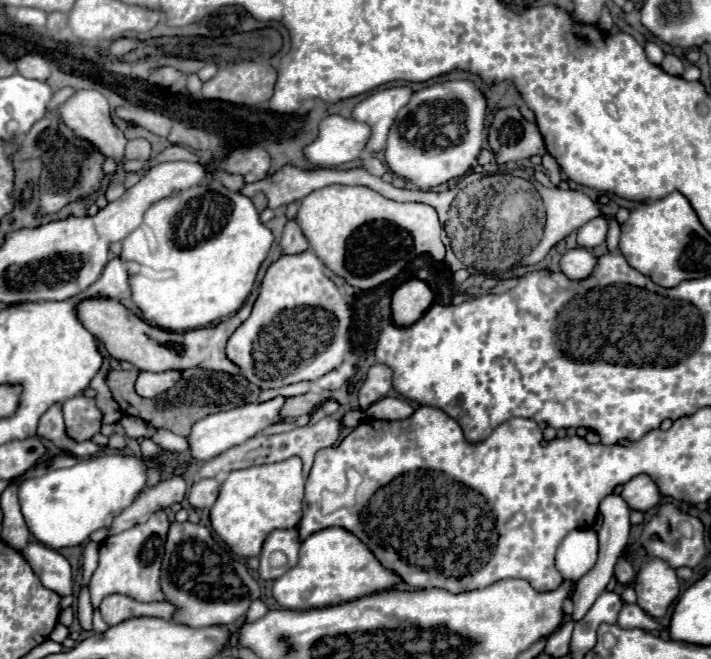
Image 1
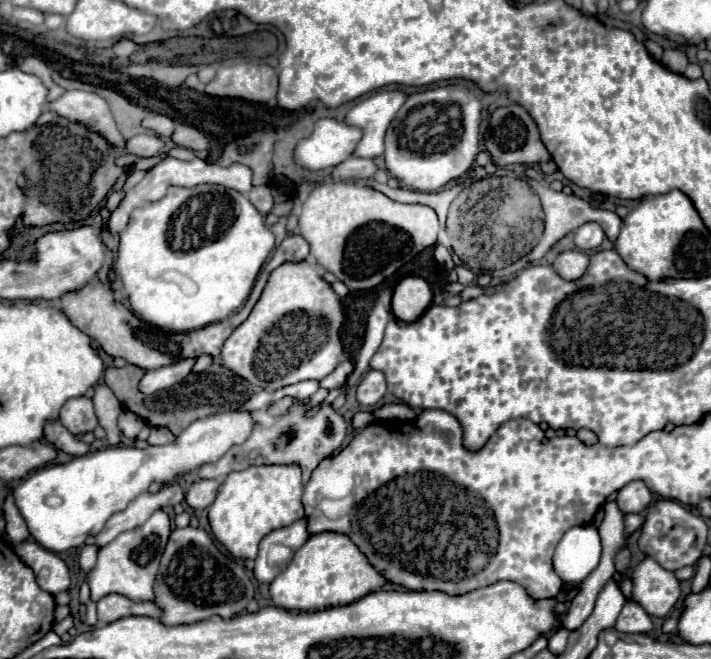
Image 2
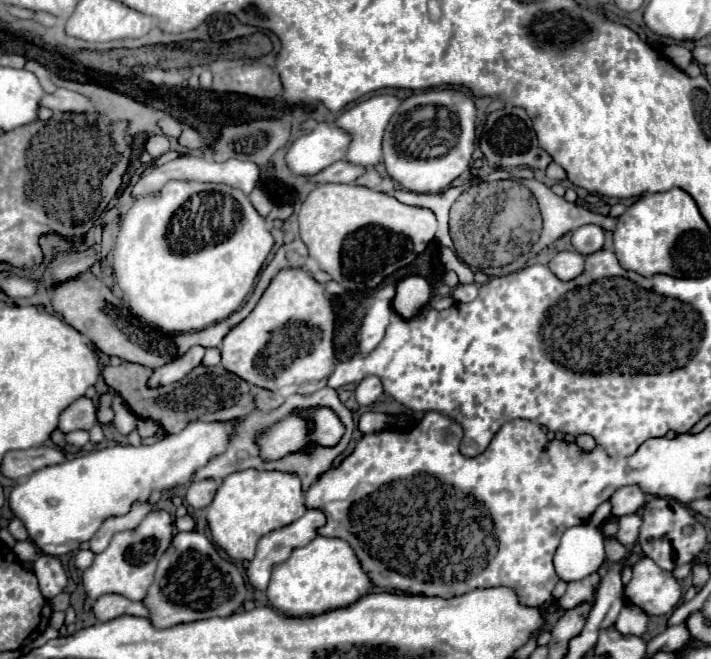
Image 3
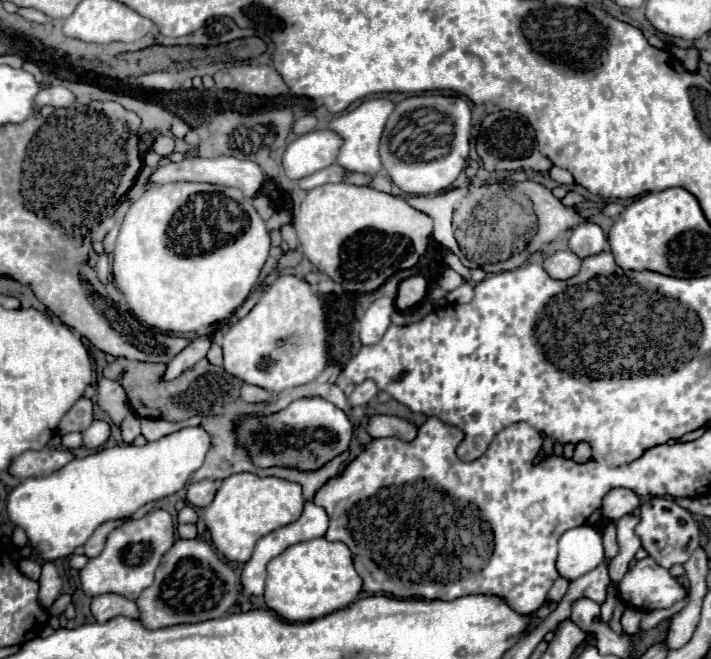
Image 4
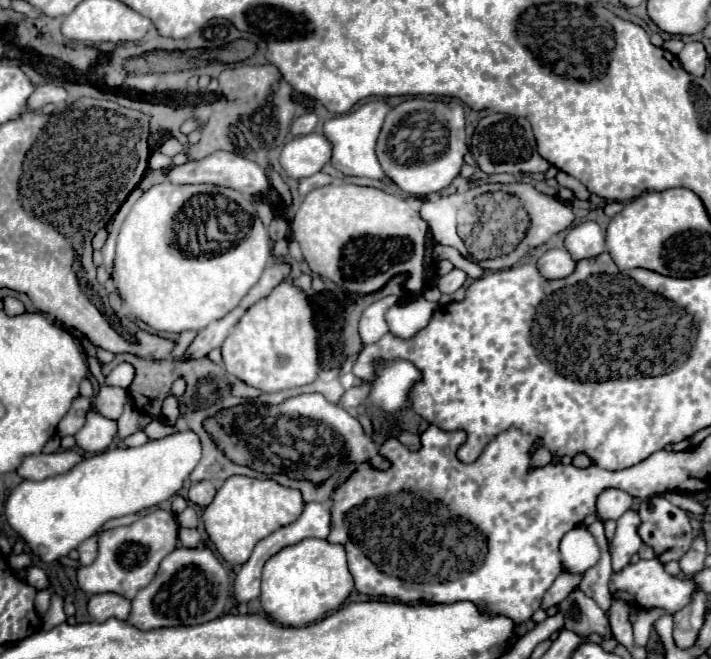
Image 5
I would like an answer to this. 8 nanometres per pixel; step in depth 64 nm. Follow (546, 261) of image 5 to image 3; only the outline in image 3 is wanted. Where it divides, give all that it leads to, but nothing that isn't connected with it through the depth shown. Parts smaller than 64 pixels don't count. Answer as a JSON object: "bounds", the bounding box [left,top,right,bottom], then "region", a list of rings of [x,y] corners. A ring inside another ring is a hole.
{"bounds":[548,252,584,280],"region":[[[558,252],[548,266],[556,278],[572,280],[584,270],[584,256],[578,252]]]}

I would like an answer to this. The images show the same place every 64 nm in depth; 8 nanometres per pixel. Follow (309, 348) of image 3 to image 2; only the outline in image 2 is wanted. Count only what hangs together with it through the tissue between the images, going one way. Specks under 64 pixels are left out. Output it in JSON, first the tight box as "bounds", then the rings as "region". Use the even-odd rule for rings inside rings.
{"bounds":[220,262,344,392],"region":[[[286,262],[270,274],[250,316],[226,338],[220,360],[228,370],[266,392],[302,380],[322,380],[340,364],[344,354],[338,336],[342,320],[340,298],[330,284],[320,278],[318,266],[308,262]]]}

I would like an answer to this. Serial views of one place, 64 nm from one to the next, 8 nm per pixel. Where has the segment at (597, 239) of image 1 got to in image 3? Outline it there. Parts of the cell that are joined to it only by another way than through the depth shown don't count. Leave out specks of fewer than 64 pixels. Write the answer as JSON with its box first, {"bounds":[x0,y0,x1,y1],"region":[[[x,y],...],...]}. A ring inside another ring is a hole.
{"bounds":[572,224,604,256],"region":[[[598,224],[580,226],[580,228],[576,228],[576,234],[572,232],[572,246],[582,256],[598,252],[604,246],[604,230]]]}

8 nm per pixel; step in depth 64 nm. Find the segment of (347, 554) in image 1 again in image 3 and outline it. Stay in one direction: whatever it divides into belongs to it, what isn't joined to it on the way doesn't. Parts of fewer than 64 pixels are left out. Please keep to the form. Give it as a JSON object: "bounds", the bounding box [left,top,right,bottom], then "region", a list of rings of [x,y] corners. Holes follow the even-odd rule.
{"bounds":[266,536,370,616],"region":[[[316,536],[310,544],[292,550],[286,562],[274,564],[266,596],[272,608],[286,616],[318,616],[320,612],[354,604],[370,588],[370,578],[360,568],[356,554],[346,540]]]}

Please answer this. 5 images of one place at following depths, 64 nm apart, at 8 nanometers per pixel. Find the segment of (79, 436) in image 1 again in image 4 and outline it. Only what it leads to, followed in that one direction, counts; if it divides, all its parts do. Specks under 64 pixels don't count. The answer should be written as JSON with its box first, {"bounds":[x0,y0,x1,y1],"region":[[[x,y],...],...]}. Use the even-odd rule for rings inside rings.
{"bounds":[58,398,92,434],"region":[[[80,398],[70,412],[60,420],[58,434],[68,434],[68,432],[82,432],[92,424],[92,402],[88,398]]]}

